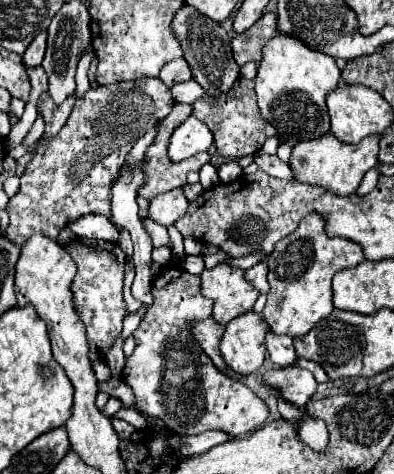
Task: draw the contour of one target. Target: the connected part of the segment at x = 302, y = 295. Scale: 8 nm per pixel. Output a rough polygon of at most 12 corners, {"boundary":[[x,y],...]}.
{"boundary":[[307,215],[269,255],[263,317],[303,337],[331,315],[331,279],[357,243]]}

